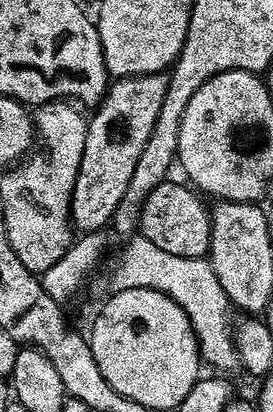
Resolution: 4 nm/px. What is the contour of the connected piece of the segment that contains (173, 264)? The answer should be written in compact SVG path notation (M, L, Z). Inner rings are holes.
M133 234L127 240L128 243L120 251L120 260L112 271L113 292L125 291L126 289L138 289L139 287L158 289L169 295L173 301L186 313L192 328L196 333L196 339L200 342L200 353L205 364L213 363L216 367L228 371L237 366L236 341L234 338L234 319L228 316L230 304L228 295L222 289L218 277L214 277L214 269L207 258L195 259L194 257L174 257L174 253L166 253L166 249L158 249L154 241L150 241L145 235Z

